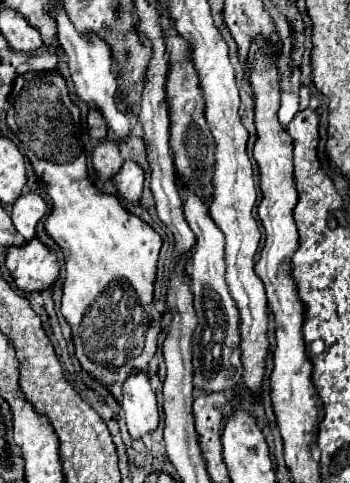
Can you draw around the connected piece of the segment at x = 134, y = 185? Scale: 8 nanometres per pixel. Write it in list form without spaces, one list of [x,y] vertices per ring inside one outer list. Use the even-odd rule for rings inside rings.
[[[124,161],[120,173],[114,177],[118,183],[118,193],[128,201],[138,201],[144,185],[144,171],[136,161]]]

